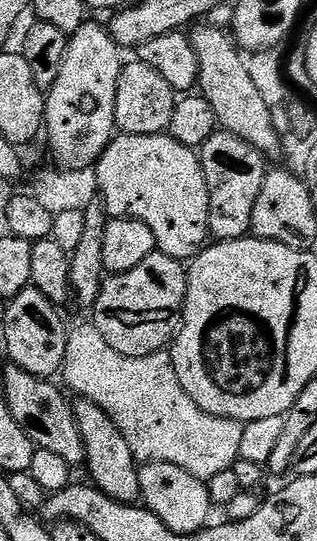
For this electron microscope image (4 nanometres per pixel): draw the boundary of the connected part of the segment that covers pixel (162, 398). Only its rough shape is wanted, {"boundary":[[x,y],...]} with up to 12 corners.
{"boundary":[[91,321],[63,385],[98,404],[137,463],[208,481],[245,427],[202,412],[167,349],[122,356]]}

